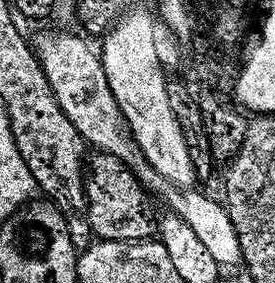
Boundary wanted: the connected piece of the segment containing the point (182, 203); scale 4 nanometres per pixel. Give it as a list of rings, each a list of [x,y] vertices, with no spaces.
[[[47,31],[33,39],[33,50],[39,59],[41,69],[57,97],[57,105],[73,121],[73,129],[81,133],[83,142],[94,148],[95,151],[104,151],[117,157],[139,179],[144,188],[152,192],[164,187],[163,195],[167,198],[166,206],[176,211],[182,219],[189,221],[193,233],[209,249],[213,261],[221,265],[239,263],[243,255],[239,244],[239,235],[230,219],[230,213],[222,202],[202,195],[196,189],[180,189],[174,185],[165,186],[165,181],[147,164],[145,157],[140,153],[139,146],[131,138],[123,114],[119,112],[117,101],[109,89],[109,81],[105,77],[103,60],[100,52],[95,51],[86,43],[88,40],[82,34],[70,35],[67,31]]]

